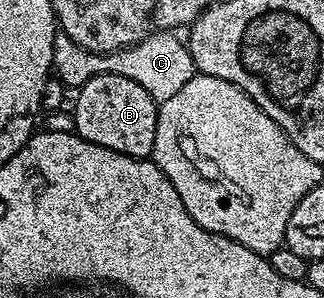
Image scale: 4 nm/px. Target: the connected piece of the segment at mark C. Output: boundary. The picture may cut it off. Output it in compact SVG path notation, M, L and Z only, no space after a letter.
M59 31L54 37L54 69L57 80L67 87L81 87L96 75L124 75L132 83L140 83L148 95L156 102L167 101L196 75L194 60L189 44L170 31L154 31L140 43L118 49L115 53L93 53L68 39L68 35Z

